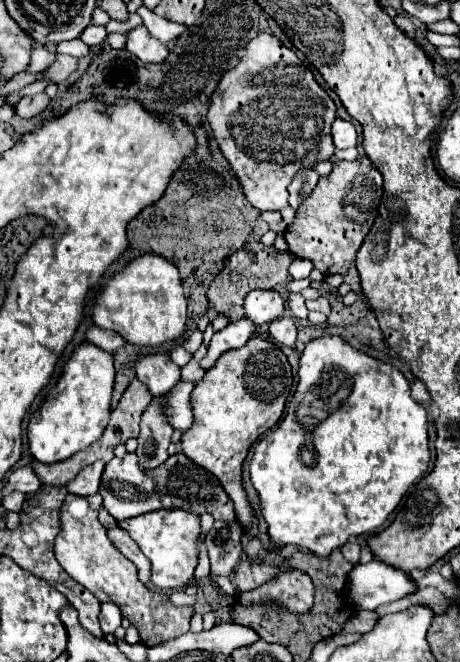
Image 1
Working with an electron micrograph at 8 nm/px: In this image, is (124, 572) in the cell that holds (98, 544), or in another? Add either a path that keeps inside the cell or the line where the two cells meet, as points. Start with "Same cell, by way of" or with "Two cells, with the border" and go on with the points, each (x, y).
Same cell, by way of (110, 555)

